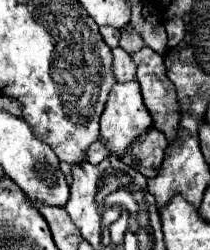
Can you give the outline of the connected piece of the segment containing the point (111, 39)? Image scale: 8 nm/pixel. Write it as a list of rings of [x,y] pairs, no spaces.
[[[103,26],[103,28],[101,28],[101,36],[103,36],[103,40],[105,40],[105,44],[107,44],[109,48],[115,48],[115,46],[119,44],[121,32],[119,32],[117,28],[111,28],[111,26]]]

